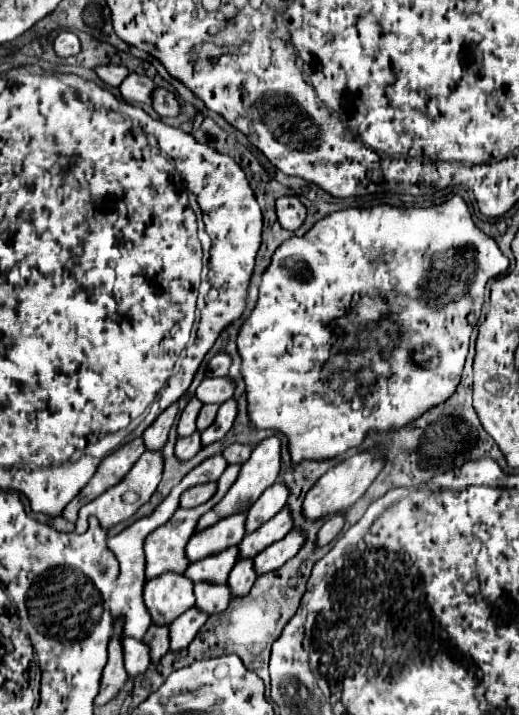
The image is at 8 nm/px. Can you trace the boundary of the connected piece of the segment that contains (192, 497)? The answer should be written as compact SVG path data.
M205 483L205 485L195 485L181 495L181 507L197 507L201 503L207 503L217 491L217 483Z

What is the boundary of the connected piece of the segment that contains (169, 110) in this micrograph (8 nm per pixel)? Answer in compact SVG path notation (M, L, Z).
M157 89L153 93L153 109L161 115L161 117L177 117L179 115L179 103L175 99L175 95L167 89Z

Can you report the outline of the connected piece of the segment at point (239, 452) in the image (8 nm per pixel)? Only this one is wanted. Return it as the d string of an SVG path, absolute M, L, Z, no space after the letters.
M233 443L223 449L223 455L225 455L225 459L229 459L229 463L245 463L251 455L251 445Z

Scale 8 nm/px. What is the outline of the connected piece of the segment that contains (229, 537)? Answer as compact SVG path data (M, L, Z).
M235 513L195 533L193 539L189 539L189 547L185 551L189 551L189 561L197 561L203 559L205 555L223 551L225 547L239 545L243 537L245 537L245 513Z

